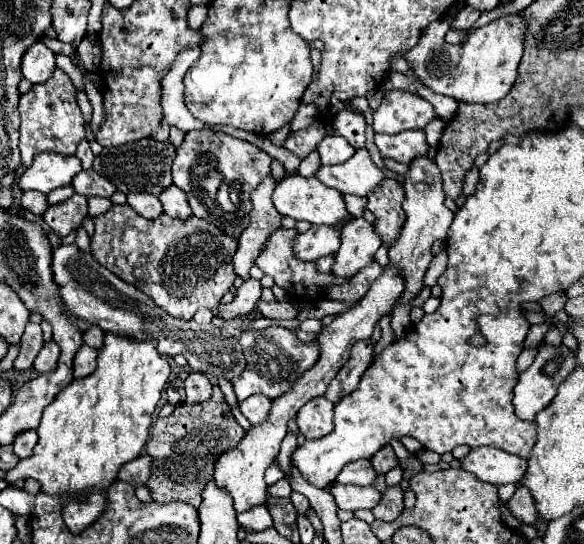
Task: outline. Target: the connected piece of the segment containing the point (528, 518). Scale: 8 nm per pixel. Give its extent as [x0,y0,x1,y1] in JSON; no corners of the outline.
[508,487,540,525]

